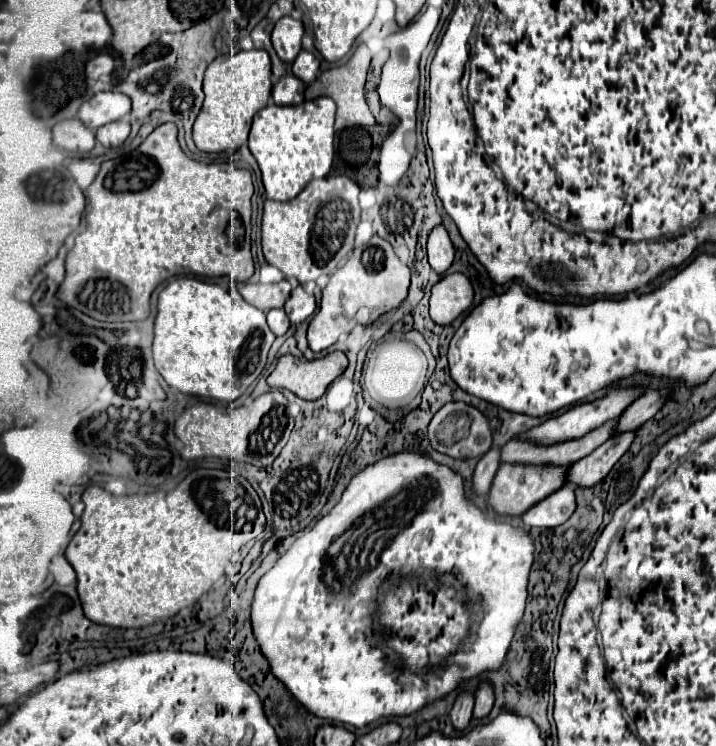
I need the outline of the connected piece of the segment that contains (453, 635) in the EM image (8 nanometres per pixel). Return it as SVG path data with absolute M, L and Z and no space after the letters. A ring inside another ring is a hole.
M399 452L395 456L377 460L375 464L369 464L365 470L355 474L351 478L351 482L347 484L337 506L329 514L321 516L311 530L307 530L301 538L297 538L293 542L293 546L275 562L275 566L259 580L259 584L255 588L253 604L251 604L253 636L259 644L261 654L269 662L271 674L279 682L283 682L283 686L295 696L297 702L301 702L307 708L309 714L323 718L327 722L333 722L333 724L365 728L383 718L415 714L429 702L447 698L463 682L479 678L485 672L499 670L509 652L515 628L525 612L527 582L529 582L529 572L531 572L533 560L535 560L535 536L529 530L525 530L523 526L511 526L503 520L489 518L471 498L467 498L465 480L461 474L457 474L455 470L451 470L445 464L435 462L433 458L419 456L417 452ZM389 576L393 576L393 584L387 584ZM463 586L473 588L475 594L481 596L483 614L473 630L469 630L471 628L471 618L467 614L469 596ZM373 596L375 596L375 614L377 614L375 628L373 628ZM373 632L377 632L377 634L381 632L381 646L379 646L379 636L375 636L377 642L371 640Z

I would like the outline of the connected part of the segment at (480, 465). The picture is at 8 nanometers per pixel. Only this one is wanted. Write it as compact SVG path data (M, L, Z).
M493 446L479 462L477 462L477 468L475 468L475 474L473 474L473 490L477 494L483 494L483 492L489 492L491 488L491 482L493 482L493 476L495 472L499 470L499 452L501 448L499 446Z

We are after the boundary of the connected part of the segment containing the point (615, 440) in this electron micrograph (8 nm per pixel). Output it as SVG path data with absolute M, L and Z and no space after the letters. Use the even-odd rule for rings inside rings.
M635 430L623 432L623 436L613 436L605 444L601 444L595 452L585 456L583 460L577 460L569 468L569 484L587 488L599 484L613 464L629 450L631 442L635 440Z

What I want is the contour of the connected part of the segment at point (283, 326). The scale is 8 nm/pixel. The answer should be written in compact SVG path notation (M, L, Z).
M271 310L271 312L267 312L267 324L269 324L269 328L271 328L271 332L275 336L283 336L289 330L289 326L291 326L285 310Z

